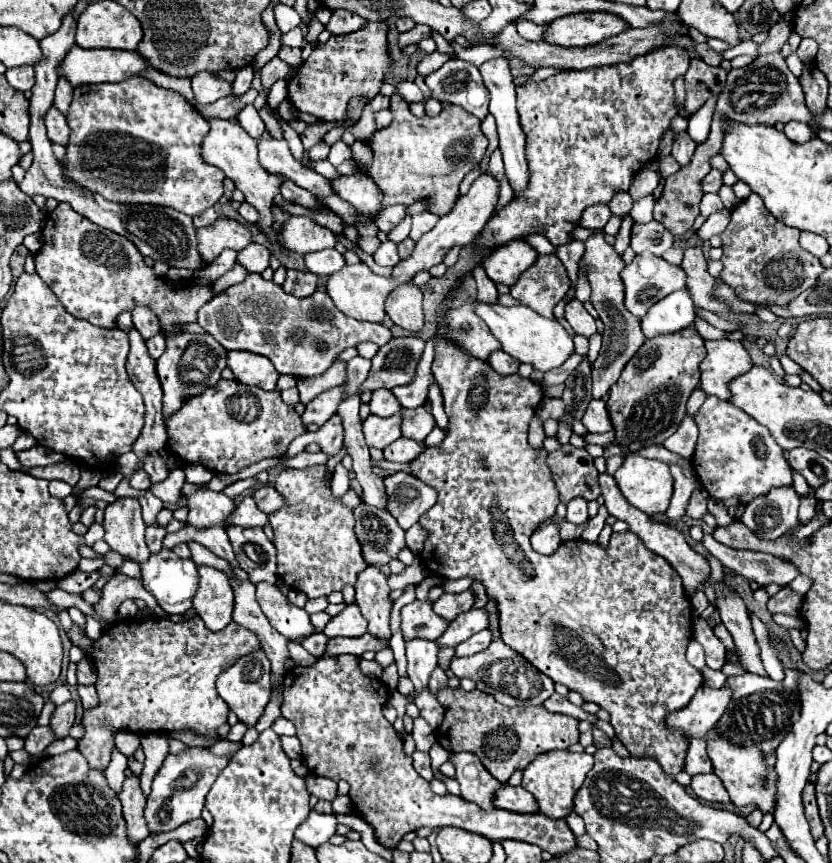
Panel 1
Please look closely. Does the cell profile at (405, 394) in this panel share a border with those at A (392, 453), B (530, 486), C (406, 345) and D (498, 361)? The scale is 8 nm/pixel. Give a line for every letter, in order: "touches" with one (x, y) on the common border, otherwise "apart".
A: apart
B: touches (434, 354)
C: touches (415, 369)
D: apart

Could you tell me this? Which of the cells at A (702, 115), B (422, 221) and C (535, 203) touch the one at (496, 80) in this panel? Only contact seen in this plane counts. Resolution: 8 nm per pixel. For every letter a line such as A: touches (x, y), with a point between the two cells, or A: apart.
A: apart
B: apart
C: touches (525, 142)

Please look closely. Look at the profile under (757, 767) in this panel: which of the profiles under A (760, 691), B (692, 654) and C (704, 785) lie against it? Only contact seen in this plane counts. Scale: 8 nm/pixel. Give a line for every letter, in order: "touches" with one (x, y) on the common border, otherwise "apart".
A: touches (739, 745)
B: apart
C: touches (723, 785)

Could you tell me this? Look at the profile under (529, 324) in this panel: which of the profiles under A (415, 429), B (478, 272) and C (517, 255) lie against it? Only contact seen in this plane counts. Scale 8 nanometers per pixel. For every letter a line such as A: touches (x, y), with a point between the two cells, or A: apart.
A: apart
B: touches (486, 301)
C: apart

